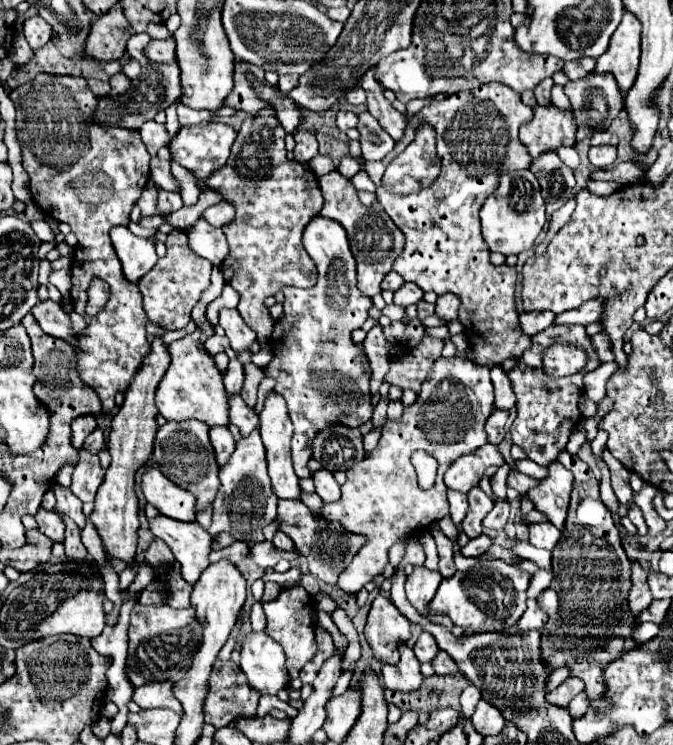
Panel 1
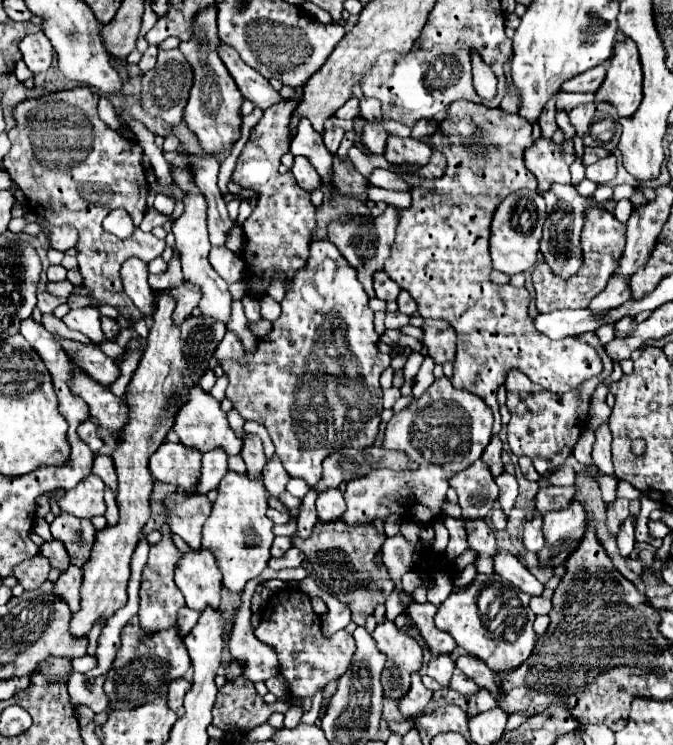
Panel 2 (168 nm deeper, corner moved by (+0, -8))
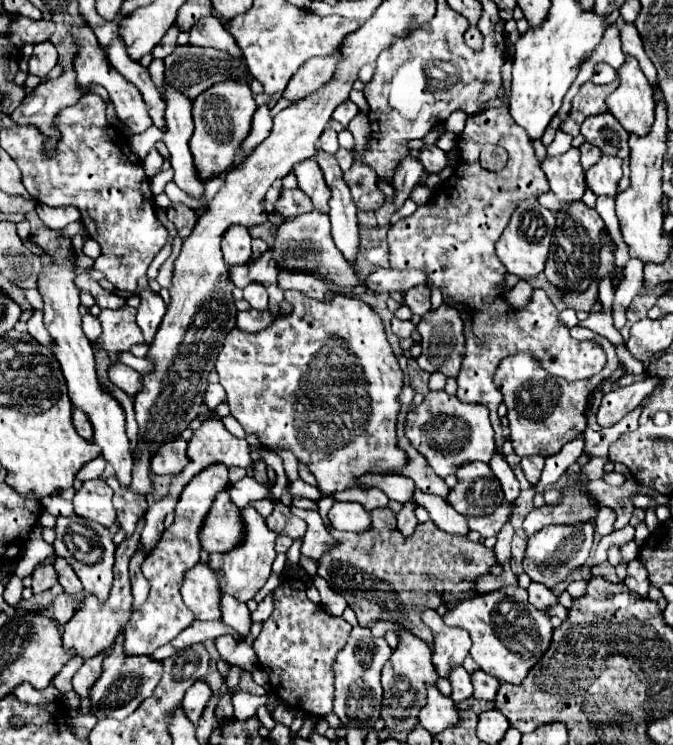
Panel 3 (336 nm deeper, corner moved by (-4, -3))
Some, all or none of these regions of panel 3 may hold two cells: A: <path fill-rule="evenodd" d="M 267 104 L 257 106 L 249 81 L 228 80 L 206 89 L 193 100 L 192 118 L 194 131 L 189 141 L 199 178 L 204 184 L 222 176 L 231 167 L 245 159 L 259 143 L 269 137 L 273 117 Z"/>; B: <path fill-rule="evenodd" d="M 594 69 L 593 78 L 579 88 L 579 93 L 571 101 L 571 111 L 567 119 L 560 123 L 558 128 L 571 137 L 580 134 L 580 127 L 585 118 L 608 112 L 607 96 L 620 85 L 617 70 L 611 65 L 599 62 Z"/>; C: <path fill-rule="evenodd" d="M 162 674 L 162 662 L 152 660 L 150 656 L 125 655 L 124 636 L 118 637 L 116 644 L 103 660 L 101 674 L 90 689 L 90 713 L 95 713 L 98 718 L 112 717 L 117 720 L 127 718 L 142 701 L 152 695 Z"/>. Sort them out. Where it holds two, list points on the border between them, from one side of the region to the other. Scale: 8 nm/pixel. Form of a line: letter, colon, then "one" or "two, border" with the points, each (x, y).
A: two, border (258, 106), (250, 120), (251, 125), (248, 134), (236, 151), (238, 160)
B: two, border (617, 75), (607, 83), (595, 83), (590, 80)
C: one

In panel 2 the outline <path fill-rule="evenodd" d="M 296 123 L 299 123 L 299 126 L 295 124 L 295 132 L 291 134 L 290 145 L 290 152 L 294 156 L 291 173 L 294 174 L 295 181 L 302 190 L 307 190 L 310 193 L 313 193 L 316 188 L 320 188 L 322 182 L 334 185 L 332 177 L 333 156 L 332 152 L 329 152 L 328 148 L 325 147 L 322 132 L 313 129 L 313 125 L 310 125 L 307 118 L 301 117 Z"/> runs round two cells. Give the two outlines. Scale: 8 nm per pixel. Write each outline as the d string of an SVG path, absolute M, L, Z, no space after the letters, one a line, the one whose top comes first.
M301 117L295 124L295 132L291 134L290 152L293 156L307 157L310 165L317 170L325 184L334 185L332 177L332 152L325 147L322 132L317 132L307 118Z
M294 156L292 167L291 173L294 174L295 181L302 190L313 193L313 190L321 187L321 177L318 177L317 170L310 165L309 158Z

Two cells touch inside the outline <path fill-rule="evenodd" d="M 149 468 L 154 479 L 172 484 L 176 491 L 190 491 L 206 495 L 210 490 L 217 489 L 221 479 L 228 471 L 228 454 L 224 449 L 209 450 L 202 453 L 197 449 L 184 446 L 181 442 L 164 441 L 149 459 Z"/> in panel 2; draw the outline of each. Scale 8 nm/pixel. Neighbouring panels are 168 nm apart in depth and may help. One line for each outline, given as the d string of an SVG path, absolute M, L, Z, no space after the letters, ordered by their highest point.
M164 441L149 459L154 479L172 484L176 491L190 491L201 477L202 452L181 442Z
M224 449L209 450L202 453L201 477L190 493L206 495L210 490L217 489L221 479L228 471L228 454Z

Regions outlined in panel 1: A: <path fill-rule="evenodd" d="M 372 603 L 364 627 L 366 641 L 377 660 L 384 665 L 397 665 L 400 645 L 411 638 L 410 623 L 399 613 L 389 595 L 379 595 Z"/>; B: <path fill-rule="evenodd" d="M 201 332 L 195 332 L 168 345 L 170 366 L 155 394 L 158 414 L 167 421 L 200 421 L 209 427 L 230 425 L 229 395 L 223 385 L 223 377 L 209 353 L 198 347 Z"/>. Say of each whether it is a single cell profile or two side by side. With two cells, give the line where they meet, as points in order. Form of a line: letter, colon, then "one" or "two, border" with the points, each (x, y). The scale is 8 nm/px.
A: one
B: one

